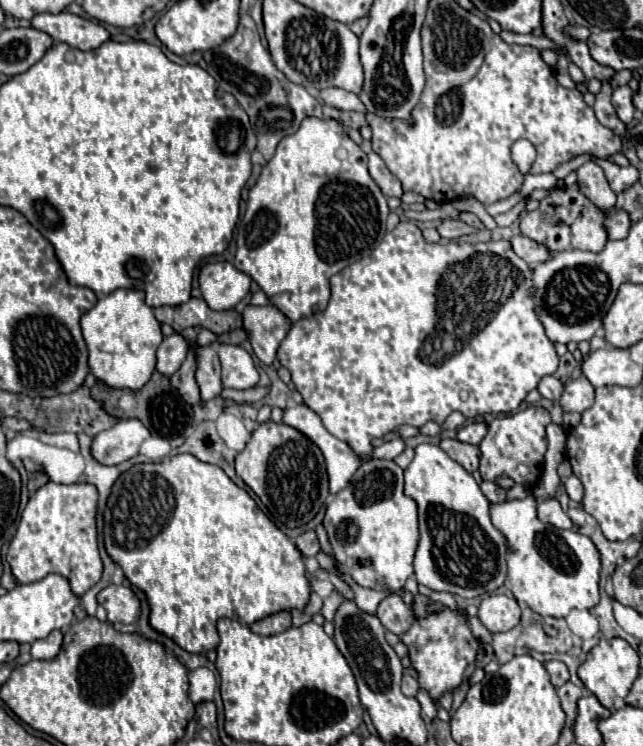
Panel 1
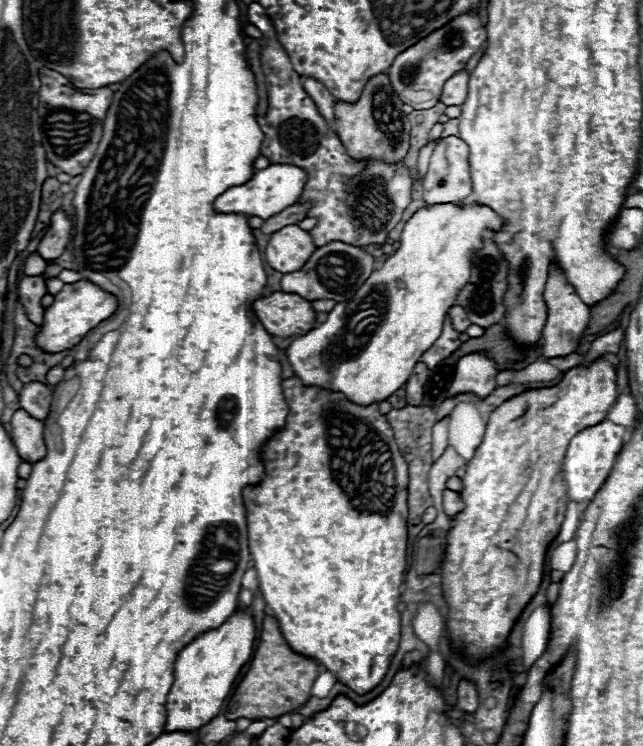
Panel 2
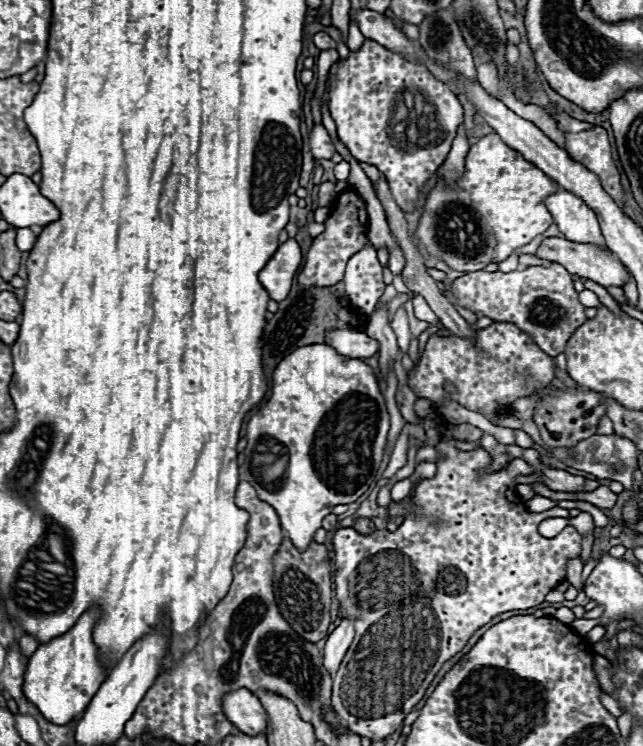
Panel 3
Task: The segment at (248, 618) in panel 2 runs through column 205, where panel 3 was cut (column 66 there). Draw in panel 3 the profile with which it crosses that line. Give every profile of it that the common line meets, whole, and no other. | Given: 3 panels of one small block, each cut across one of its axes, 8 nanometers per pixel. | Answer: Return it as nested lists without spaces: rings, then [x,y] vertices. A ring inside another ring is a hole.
[[[88,610],[66,634],[38,646],[38,650],[28,658],[22,692],[28,702],[34,704],[38,712],[52,724],[64,726],[80,716],[108,676],[106,668],[98,662],[98,648],[92,640],[92,628],[96,618],[98,610]]]

